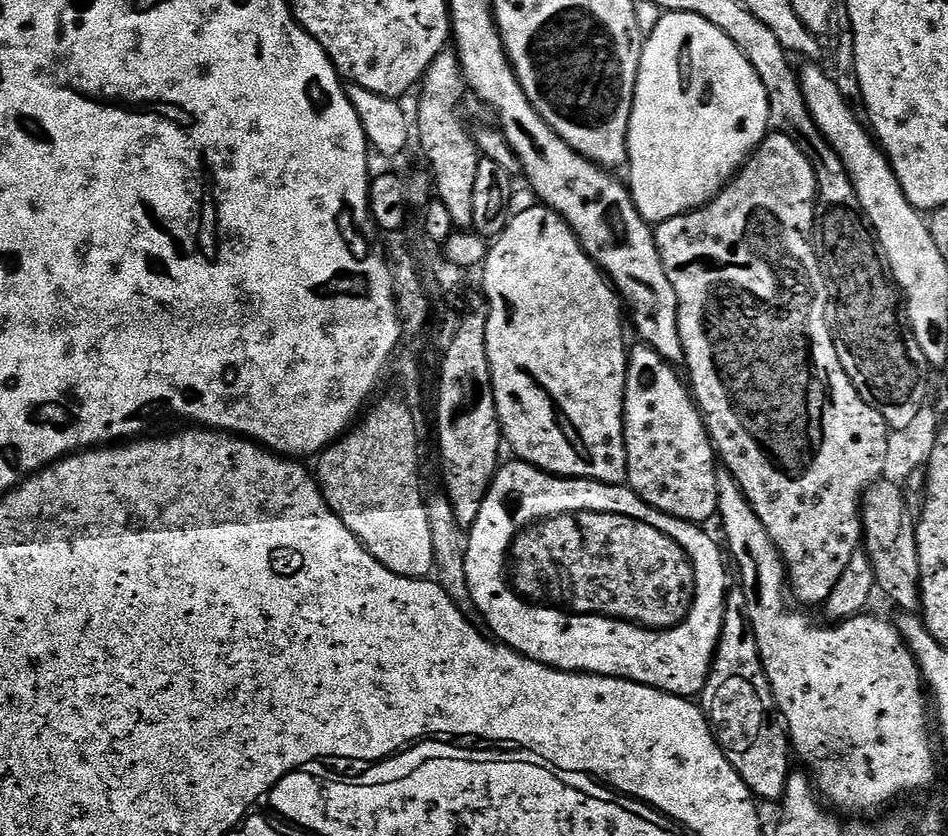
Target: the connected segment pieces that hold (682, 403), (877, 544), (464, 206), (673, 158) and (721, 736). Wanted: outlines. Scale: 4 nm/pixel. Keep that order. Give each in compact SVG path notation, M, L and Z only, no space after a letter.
M647 346L633 347L628 353L628 377L626 378L626 390L624 391L624 441L626 442L626 454L628 455L627 487L631 488L641 500L646 501L651 508L657 508L668 516L679 520L687 520L689 524L703 525L717 515L719 502L718 486L716 485L716 471L718 469L718 457L712 440L708 437L708 427L704 425L704 417L700 415L700 409L696 407L696 401L690 391L689 385L682 379L673 365L668 364L657 354L653 348Z
M883 478L875 482L861 505L862 542L875 572L877 589L903 612L917 613L920 607L921 566L918 562L916 525L901 485Z
M446 48L436 56L424 74L420 84L418 102L417 143L436 174L436 196L446 205L453 227L468 230L473 224L474 185L482 153L476 144L475 135L466 128L460 110L467 84L464 69L455 51Z
M693 12L663 13L658 26L654 26L654 30L643 41L640 50L638 82L636 83L634 106L628 127L628 163L626 165L628 176L626 175L626 183L642 219L647 220L649 225L655 226L661 224L663 220L682 216L686 212L702 208L710 203L725 186L732 183L733 176L743 168L744 163L755 152L756 147L764 140L769 131L766 86L762 86L762 78L758 78L754 66L750 66L750 62L742 54L742 50L738 50L738 46L734 46L734 42L730 42L730 38L726 38L726 34L722 30L718 30L718 26L714 26L714 22L706 22L706 18L702 18L698 14Z
M729 587L728 594L724 598L724 621L720 631L720 640L716 643L716 656L712 660L712 669L702 693L702 709L721 750L733 764L734 770L741 776L742 781L760 802L764 802L764 800L783 801L790 775L790 767L788 768L789 745L779 727L777 727L778 729L768 728L768 715L774 712L775 708L776 699L772 697L772 687L768 681L768 675L764 672L764 664L760 660L760 651L752 633L752 624L748 621L746 594L743 587Z

